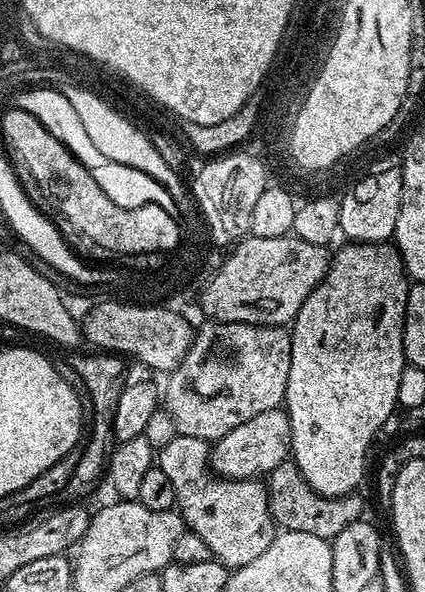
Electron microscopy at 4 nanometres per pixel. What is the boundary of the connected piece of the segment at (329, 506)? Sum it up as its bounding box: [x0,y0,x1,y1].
[266,459,363,542]

